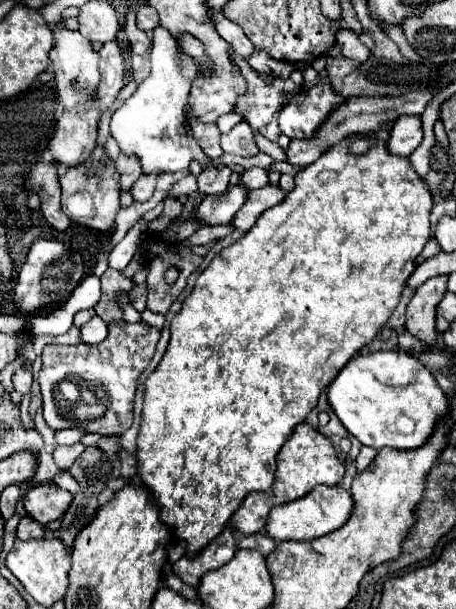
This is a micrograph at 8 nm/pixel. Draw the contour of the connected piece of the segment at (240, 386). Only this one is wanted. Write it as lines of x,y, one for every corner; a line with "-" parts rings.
346,137
340,143
332,145
326,153
322,153
314,163
304,167
294,177
294,189
284,197
284,203
264,211
256,221
256,227
246,233
242,239
222,249
212,263
200,273
192,295
184,301
180,313
172,319
170,325
170,343
168,349
156,367
156,371
146,381
144,395
144,411
142,411
142,427
138,433
138,473
142,483
148,487
154,501
162,507
160,519
164,525
172,527
176,539
184,539
188,543
188,555
196,555
204,549
230,521
230,517
238,511
244,497
252,491
268,491
274,483
276,471
276,455
292,429
306,419
306,415
316,407
320,393
336,379
338,371
364,347
374,335
386,325
392,311
400,301
400,293
406,285
406,279
416,269
414,259
422,253
426,241
432,235
430,211
434,207
434,199
428,183
414,171
408,157
398,157
388,151
386,143
370,145
366,153
354,155
350,151
352,143
358,137

